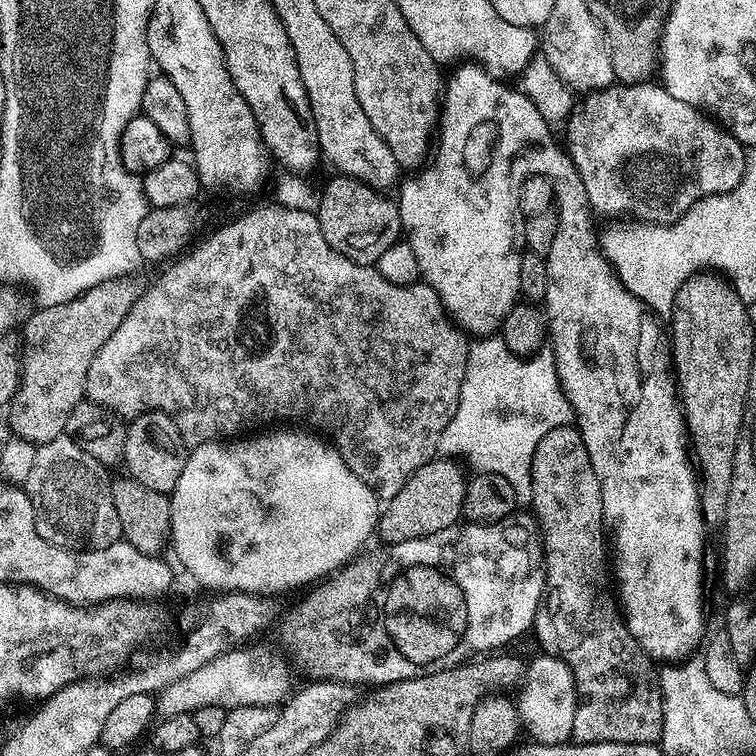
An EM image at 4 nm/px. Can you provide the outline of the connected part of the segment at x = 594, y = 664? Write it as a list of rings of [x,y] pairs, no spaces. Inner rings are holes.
[[[576,426],[555,428],[542,438],[538,444],[532,459],[532,502],[531,511],[534,513],[537,523],[540,525],[544,537],[544,599],[536,612],[534,633],[541,644],[543,651],[549,656],[557,656],[570,670],[576,679],[576,694],[578,703],[575,712],[571,713],[574,718],[572,727],[572,740],[578,744],[586,742],[646,742],[657,743],[662,734],[662,722],[664,721],[664,699],[660,693],[660,678],[657,665],[651,656],[647,656],[638,646],[638,642],[630,634],[630,630],[624,624],[624,617],[618,607],[617,597],[608,589],[610,584],[610,556],[606,551],[606,525],[604,511],[602,510],[602,490],[598,482],[598,474],[594,474],[594,466],[590,462],[590,454],[586,450],[584,440],[580,436],[580,429]]]

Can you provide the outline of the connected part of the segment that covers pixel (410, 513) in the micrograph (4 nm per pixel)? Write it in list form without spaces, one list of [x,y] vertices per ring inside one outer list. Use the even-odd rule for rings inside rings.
[[[434,458],[426,462],[416,473],[390,498],[382,508],[378,535],[384,539],[385,545],[398,542],[410,542],[414,538],[426,538],[430,534],[438,534],[438,530],[446,530],[461,523],[464,515],[464,499],[468,497],[469,481],[464,480],[464,472],[457,461],[452,458]]]

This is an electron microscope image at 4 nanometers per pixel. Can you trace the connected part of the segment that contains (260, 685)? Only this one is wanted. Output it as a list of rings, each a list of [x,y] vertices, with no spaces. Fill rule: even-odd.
[[[241,646],[223,652],[218,658],[206,662],[194,674],[178,678],[158,693],[156,711],[161,717],[191,714],[202,706],[218,706],[225,710],[242,706],[280,706],[289,699],[292,688],[292,672],[288,664],[276,652],[268,648]]]

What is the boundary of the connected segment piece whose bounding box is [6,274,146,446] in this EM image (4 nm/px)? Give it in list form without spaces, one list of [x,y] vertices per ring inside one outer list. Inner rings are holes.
[[[129,274],[110,278],[106,282],[98,282],[98,286],[90,286],[82,294],[70,298],[70,302],[55,304],[49,308],[39,307],[22,326],[22,377],[20,389],[7,409],[6,419],[15,435],[35,446],[50,442],[54,438],[65,435],[66,418],[70,418],[70,410],[85,399],[84,387],[86,374],[90,371],[90,362],[94,362],[94,354],[102,350],[102,345],[122,326],[122,321],[130,310],[134,310],[134,302],[142,298],[146,280],[140,274]]]

